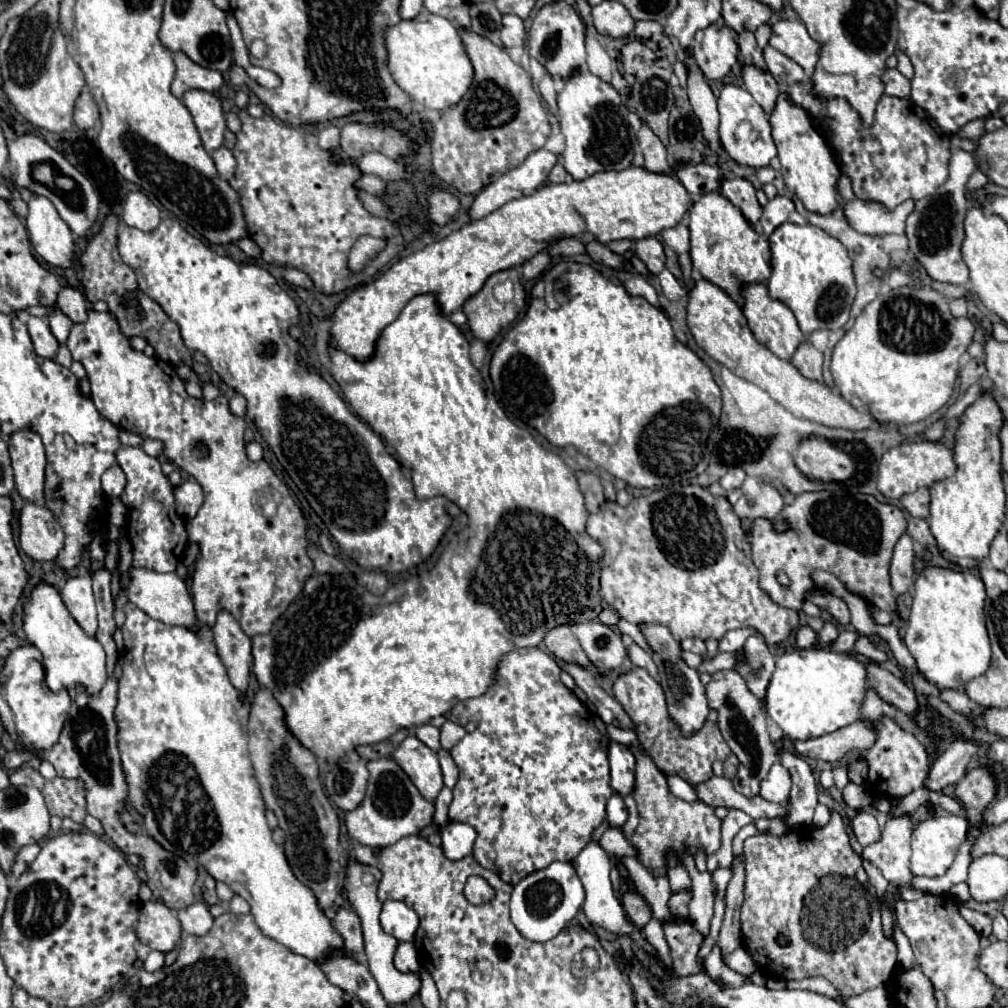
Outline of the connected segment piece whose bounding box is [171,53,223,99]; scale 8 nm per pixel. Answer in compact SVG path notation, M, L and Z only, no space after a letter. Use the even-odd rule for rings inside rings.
M175 53L173 61L177 65L177 73L171 85L171 93L177 99L181 99L183 93L189 89L201 89L201 91L215 93L223 85L223 75L219 71L193 63L185 53Z

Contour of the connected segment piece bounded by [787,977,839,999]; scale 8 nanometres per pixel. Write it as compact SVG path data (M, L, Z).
M809 977L809 979L801 979L801 981L789 981L787 989L805 989L805 991L813 991L813 993L819 993L819 995L825 995L825 997L831 997L831 999L839 997L837 989L827 979L821 979L821 977Z

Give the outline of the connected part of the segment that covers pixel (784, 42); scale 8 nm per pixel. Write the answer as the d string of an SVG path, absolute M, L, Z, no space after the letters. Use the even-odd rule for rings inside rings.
M785 19L777 21L773 25L773 35L769 45L787 55L789 59L793 59L795 63L799 63L807 73L807 77L813 75L821 53L821 43L809 37L801 21L785 21Z

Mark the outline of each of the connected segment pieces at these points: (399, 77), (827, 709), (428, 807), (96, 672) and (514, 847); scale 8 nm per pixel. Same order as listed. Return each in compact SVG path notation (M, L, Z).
M421 13L417 19L401 21L385 31L389 71L395 83L427 109L445 111L455 107L473 81L473 65L465 53L459 29L445 17Z
M801 649L783 653L775 661L775 671L765 693L765 711L781 727L789 739L811 739L833 733L849 723L857 721L861 699L865 697L865 665L845 653L833 653L823 649Z
M391 757L369 761L367 769L369 769L369 787L365 799L355 811L349 811L345 817L345 825L353 841L359 841L361 845L369 845L373 849L383 849L407 835L417 835L421 829L431 825L435 803L427 801L417 791L417 787L411 783L405 771Z
M41 581L33 587L23 605L23 631L27 641L43 653L45 679L51 691L85 685L89 693L97 693L105 683L105 651L95 637L89 637L67 611L57 587Z
M537 647L511 651L497 667L497 683L481 697L457 703L449 717L467 731L449 751L459 767L449 821L469 823L477 831L475 861L495 871L509 885L517 885L525 875L553 861L573 861L591 841L591 833L603 823L605 805L613 795L609 787L607 731L595 725L593 715L561 683L559 673L557 661Z

